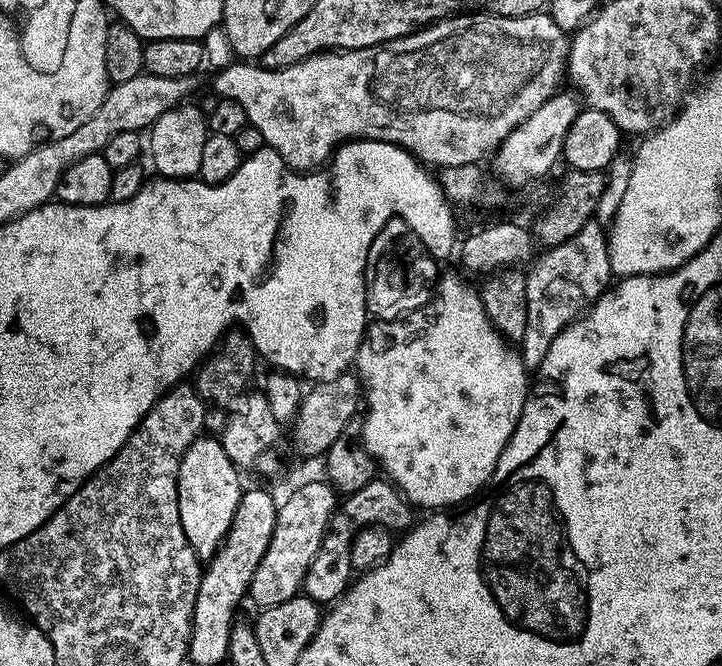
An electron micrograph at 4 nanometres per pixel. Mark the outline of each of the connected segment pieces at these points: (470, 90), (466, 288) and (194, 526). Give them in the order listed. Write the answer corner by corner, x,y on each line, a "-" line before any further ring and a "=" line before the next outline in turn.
487,12
461,13
458,16
448,17
444,20
436,21
428,25
427,28
419,28
416,32
406,34
402,38
394,38
385,44
375,44
369,48
359,48
358,50
320,52
316,56
311,56
305,60
300,60
294,66
285,68
266,68
256,62
236,62
229,68
224,68
216,77
212,84
216,87
216,96
227,98
238,102
242,110
246,110
246,118
249,125
257,128
265,145
272,148
280,155
282,162
289,168
296,169
297,172
315,170
331,157
333,151
341,144
347,144
350,140
375,140
378,144
397,144
399,148
405,148
411,156
416,157
421,164
431,166
433,169
454,166
466,166
467,164
477,164
484,162
484,159
491,157
500,144
511,132
538,106
542,106
550,97
561,91
566,80
566,69
568,66
568,46
570,43
567,31
553,21
549,13
539,12
522,17
510,18
492,15
=
460,275
461,277
443,276
439,277
434,288
434,295
426,308
426,312
436,319
433,324
428,324
425,328
415,328
412,324
404,324
406,322
403,319
376,320
369,323
360,348
356,351
354,361
354,372
359,376
362,385
362,400
366,408
368,404
368,413
364,416
364,429
358,433
359,439
362,441
364,449
368,451
369,457
375,463
376,460
380,463
381,470
385,472
381,473
395,485
409,505
415,506
417,509
419,509
418,507
428,508
424,510
448,510
451,509
451,504
461,503
460,505
463,505
465,502
471,501
491,481
494,470
498,466
498,458
502,454
502,450
506,450
506,446
518,426
518,418
522,418
522,406
530,391
529,369
525,368
519,351
491,324
481,300
481,293
476,288
472,289
463,275
=
201,434
196,441
187,448
178,466
178,518
182,518
182,530
186,530
186,538
190,546
196,551
201,561
207,562
215,556
220,543
226,538
230,526
234,522
234,512
238,510
242,483
240,484
241,473
234,462
226,454
224,445
217,437

